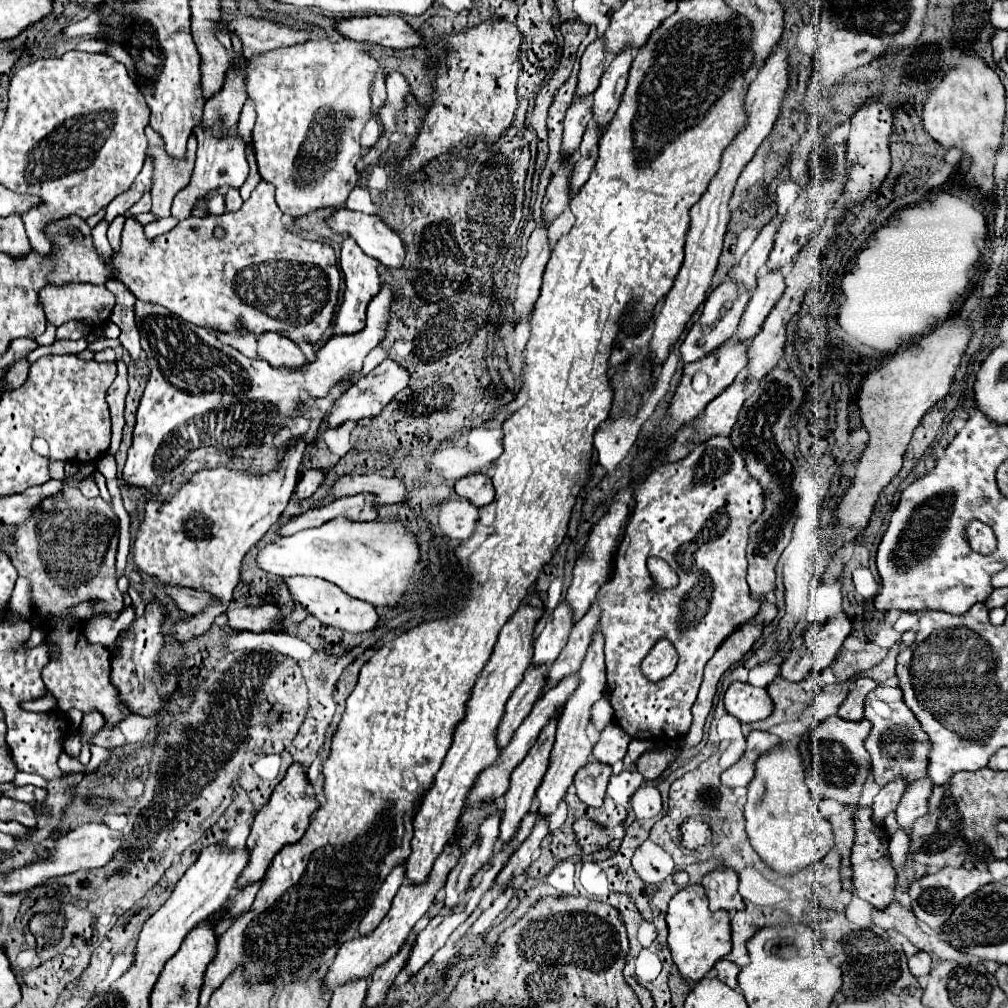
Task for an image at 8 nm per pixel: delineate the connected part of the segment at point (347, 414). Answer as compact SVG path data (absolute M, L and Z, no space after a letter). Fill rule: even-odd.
M386 359L382 361L378 367L374 367L366 377L360 377L334 405L334 409L328 415L328 427L336 429L340 425L344 425L346 421L360 421L366 417L374 417L378 415L404 387L408 387L410 383L410 375L404 367L400 367L396 361Z

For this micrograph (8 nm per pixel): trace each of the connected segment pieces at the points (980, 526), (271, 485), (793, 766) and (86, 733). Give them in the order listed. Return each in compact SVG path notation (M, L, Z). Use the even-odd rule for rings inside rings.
M972 520L968 523L966 534L975 552L989 555L997 547L997 540L993 530L990 529L990 526L978 520Z
M342 381L330 389L330 395L300 403L300 417L308 419L310 427L302 437L298 437L294 445L284 451L284 455L280 457L280 467L272 473L254 475L246 471L232 471L220 465L214 469L196 471L190 481L168 499L146 499L144 517L136 531L132 549L136 569L156 577L162 583L190 587L214 595L214 603L210 603L210 607L204 607L202 613L174 623L174 641L188 643L194 637L204 635L212 627L214 619L228 609L232 601L232 591L240 579L242 557L256 541L262 539L262 535L272 525L278 523L296 487L304 449L316 439L320 421L332 407L332 403L350 385L350 381ZM312 409L320 413L318 419L312 417Z
M782 743L782 747L758 757L756 775L748 785L744 819L754 851L782 875L806 869L834 847L832 827L816 809L812 793L804 781L804 765L796 745L788 747Z
M90 711L82 719L82 743L90 743L90 737L104 725L104 717L98 711Z

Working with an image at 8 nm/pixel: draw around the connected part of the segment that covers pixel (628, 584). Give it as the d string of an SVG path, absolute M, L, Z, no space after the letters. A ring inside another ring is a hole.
M712 437L706 443L696 445L678 463L656 467L636 489L636 505L632 509L628 527L614 555L614 573L606 585L598 591L600 603L600 629L606 637L606 673L610 701L618 725L634 739L680 739L692 725L690 707L696 701L698 687L702 683L702 669L712 659L716 649L742 625L756 619L760 601L750 595L746 583L746 545L748 527L760 517L764 509L762 487L752 479L744 467L744 459L734 449L728 437ZM648 557L664 559L678 575L678 585L672 589L658 589L646 567ZM668 639L678 651L678 665L672 675L652 683L642 671L640 663L646 651L656 641Z

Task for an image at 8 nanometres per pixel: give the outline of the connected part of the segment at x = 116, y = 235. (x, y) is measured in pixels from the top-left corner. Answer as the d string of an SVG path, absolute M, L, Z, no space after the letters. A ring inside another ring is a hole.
M116 217L110 227L108 227L108 241L112 245L114 251L118 251L118 243L120 243L120 237L122 237L122 227L124 227L124 217Z

